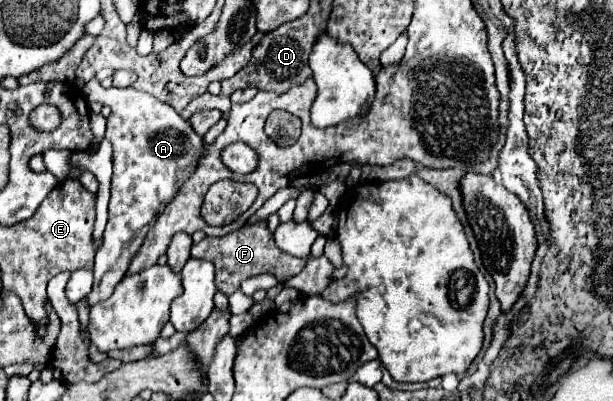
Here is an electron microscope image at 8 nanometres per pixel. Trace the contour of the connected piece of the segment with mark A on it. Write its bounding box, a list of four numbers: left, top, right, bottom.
[83,79,205,307]

